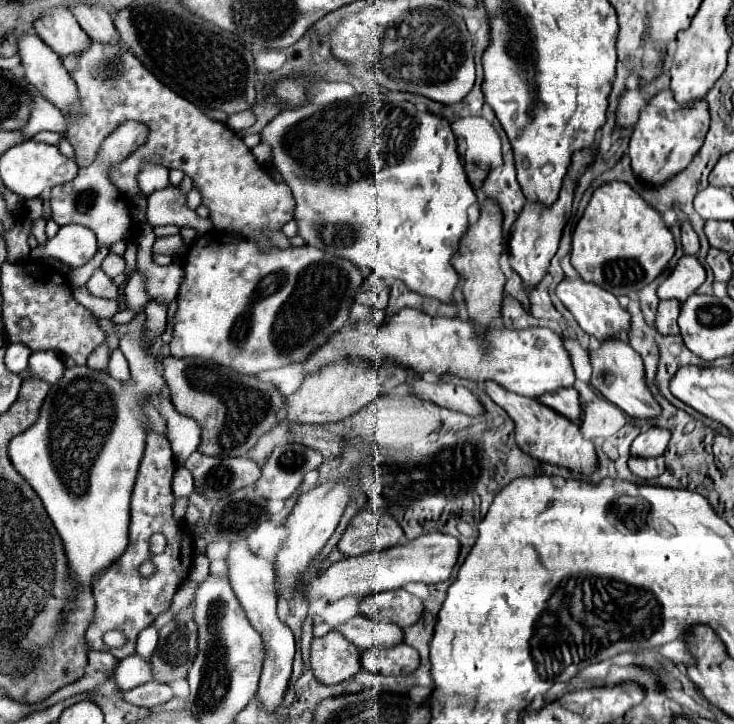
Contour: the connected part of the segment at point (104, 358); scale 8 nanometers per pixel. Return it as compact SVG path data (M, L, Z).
M102 342L88 358L88 366L94 368L94 370L106 370L106 364L108 364L108 358L110 358L110 348L106 342Z

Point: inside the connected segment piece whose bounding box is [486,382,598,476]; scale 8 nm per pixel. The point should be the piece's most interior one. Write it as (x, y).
(549, 438)

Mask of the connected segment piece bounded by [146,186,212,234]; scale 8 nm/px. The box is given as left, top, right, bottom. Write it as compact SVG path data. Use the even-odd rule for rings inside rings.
M166 186L148 196L148 212L146 220L152 226L188 226L206 234L212 230L212 222L208 218L200 218L192 208L186 204L186 194L180 186Z

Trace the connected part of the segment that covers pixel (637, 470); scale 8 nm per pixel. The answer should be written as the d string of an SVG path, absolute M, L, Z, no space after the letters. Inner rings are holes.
M630 458L628 468L634 476L642 480L652 480L664 472L664 458Z

